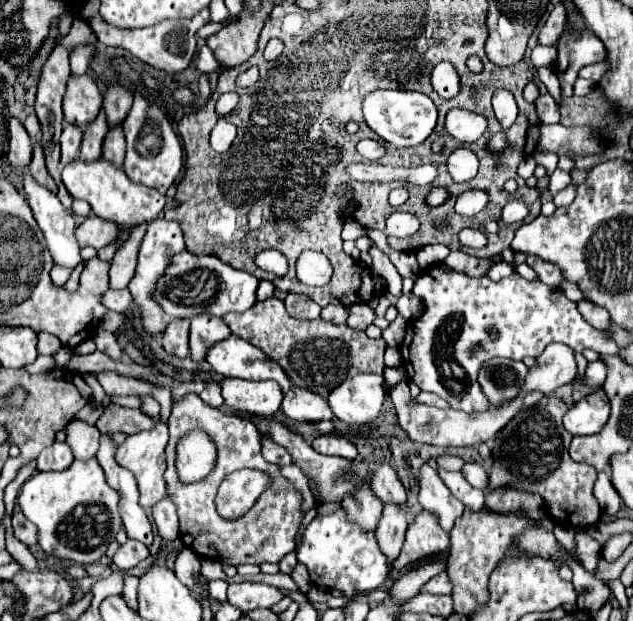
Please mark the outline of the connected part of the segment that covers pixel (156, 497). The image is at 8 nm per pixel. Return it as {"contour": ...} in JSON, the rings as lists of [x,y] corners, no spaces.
{"contour":[[[157,422],[155,428],[151,428],[149,432],[139,432],[139,434],[133,434],[133,436],[127,436],[127,440],[119,446],[117,450],[117,462],[131,470],[137,478],[137,486],[139,486],[139,492],[141,492],[141,506],[143,508],[153,508],[159,500],[163,500],[167,496],[167,486],[165,486],[165,480],[163,480],[163,472],[165,472],[165,446],[167,446],[167,440],[169,440],[169,432],[167,432],[167,426]]]}

